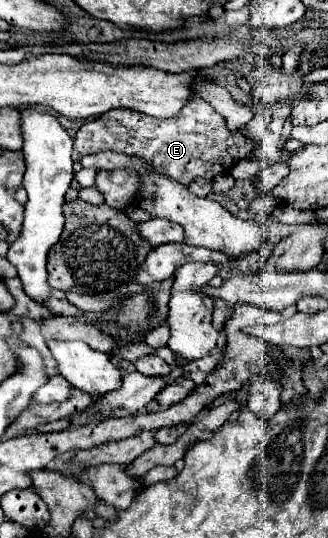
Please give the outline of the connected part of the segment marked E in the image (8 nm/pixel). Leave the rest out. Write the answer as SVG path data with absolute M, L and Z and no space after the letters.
M196 98L180 112L178 118L172 120L158 120L132 110L110 110L96 120L86 122L76 132L72 160L78 162L86 154L104 150L142 156L154 170L160 170L188 186L196 178L212 180L218 174L230 172L236 162L250 158L254 142L240 130L230 132L226 128L226 120L206 100Z

